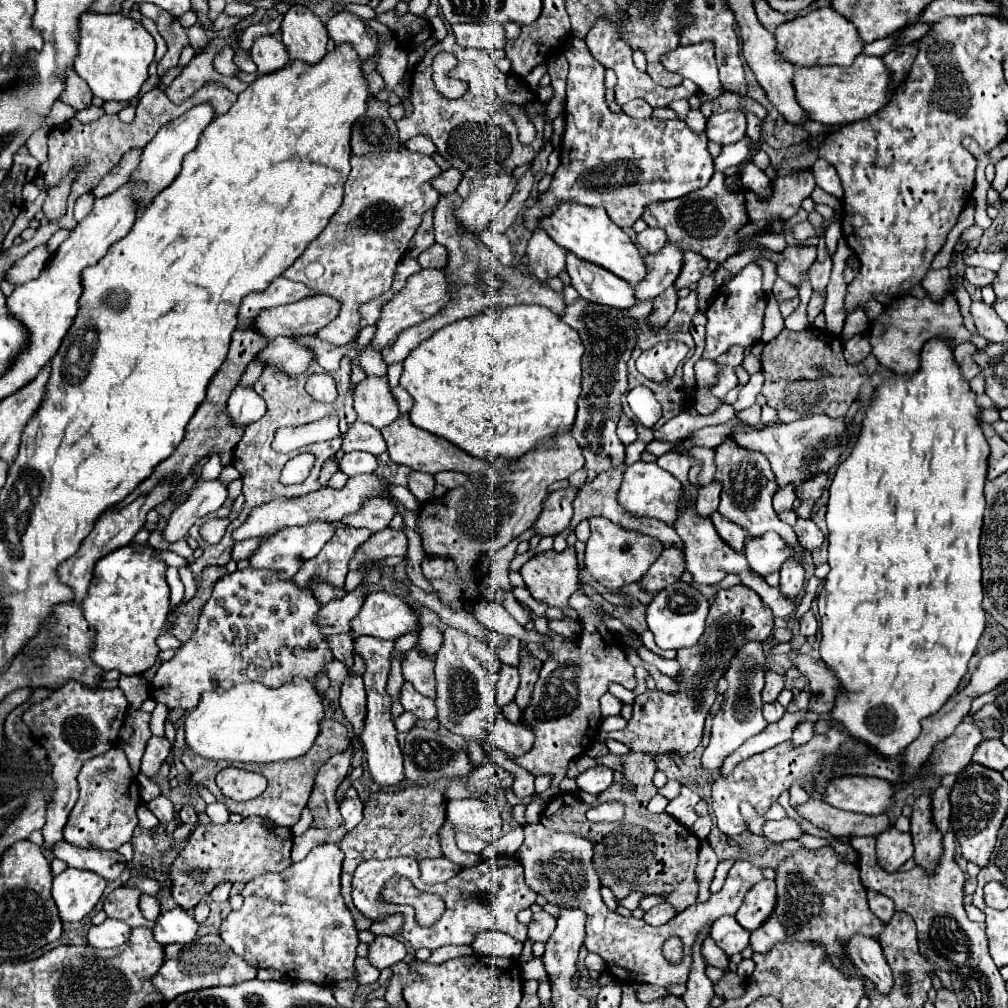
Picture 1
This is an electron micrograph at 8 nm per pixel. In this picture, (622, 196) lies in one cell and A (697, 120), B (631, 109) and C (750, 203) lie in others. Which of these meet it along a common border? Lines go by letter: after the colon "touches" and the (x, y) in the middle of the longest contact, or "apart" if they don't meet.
A: touches (691, 129)
B: touches (634, 117)
C: touches (678, 197)

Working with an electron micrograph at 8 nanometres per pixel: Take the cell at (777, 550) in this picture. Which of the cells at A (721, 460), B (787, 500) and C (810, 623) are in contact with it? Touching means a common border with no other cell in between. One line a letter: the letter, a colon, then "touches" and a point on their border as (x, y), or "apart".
A: touches (778, 535)
B: apart
C: apart

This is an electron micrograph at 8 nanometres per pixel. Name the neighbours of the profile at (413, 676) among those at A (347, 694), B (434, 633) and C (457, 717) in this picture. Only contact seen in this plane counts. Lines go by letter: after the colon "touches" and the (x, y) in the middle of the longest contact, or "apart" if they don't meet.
A: apart
B: touches (424, 651)
C: touches (435, 677)

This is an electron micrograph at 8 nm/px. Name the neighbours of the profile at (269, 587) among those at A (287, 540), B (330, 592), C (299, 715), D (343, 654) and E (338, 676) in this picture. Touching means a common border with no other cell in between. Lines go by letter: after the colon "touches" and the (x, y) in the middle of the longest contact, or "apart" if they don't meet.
A: touches (272, 569)
B: touches (315, 596)
C: touches (250, 680)
D: touches (331, 648)
E: touches (326, 665)

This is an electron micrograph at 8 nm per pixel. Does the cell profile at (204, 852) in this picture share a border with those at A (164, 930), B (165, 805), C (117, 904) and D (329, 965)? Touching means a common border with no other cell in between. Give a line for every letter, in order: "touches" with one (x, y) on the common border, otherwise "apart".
A: touches (184, 908)
B: apart
C: apart
D: touches (268, 872)

